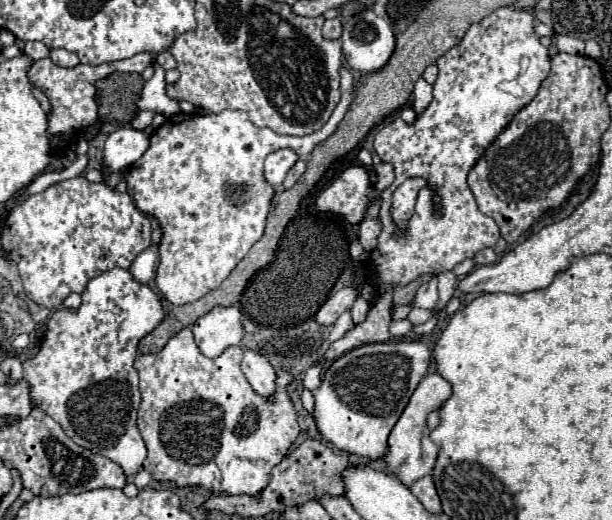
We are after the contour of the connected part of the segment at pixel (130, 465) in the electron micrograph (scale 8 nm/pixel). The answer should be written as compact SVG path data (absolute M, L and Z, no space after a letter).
M114 267L88 283L82 293L80 309L62 307L52 313L38 355L24 363L24 379L30 383L30 397L34 405L58 421L74 443L116 461L126 475L134 475L146 459L146 445L136 423L140 391L134 359L138 355L140 339L152 333L162 321L164 309L160 297L148 285L138 283L128 269Z

